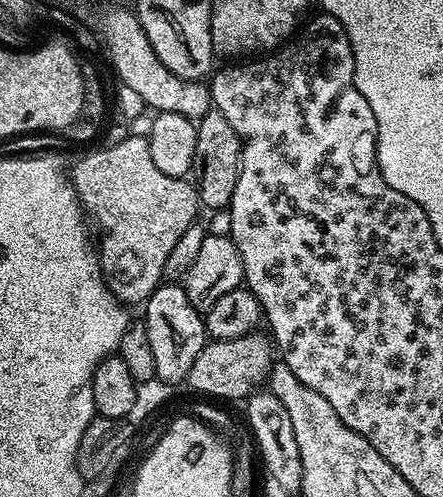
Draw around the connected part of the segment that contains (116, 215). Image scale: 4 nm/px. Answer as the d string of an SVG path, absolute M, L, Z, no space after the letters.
M128 136L121 144L98 149L85 155L75 171L70 171L70 183L82 209L95 217L103 233L97 253L109 293L120 304L143 304L164 281L165 260L177 248L185 228L196 225L195 213L201 210L199 192L187 178L165 176L153 164L146 137Z

